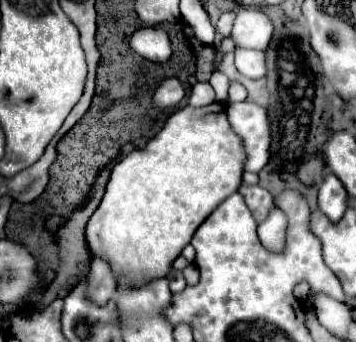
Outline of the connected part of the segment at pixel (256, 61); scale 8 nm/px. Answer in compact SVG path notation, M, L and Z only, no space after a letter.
M236 48L236 68L248 78L262 78L266 74L266 52Z

